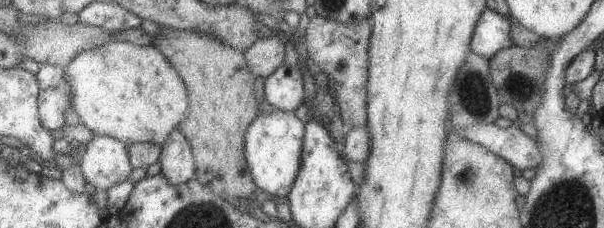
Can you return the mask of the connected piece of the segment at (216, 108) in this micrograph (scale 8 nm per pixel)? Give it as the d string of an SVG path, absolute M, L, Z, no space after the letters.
M162 26L158 29L158 35L160 37L156 37L153 45L166 57L186 85L188 111L186 111L182 123L177 128L184 134L190 144L195 178L214 193L223 196L233 193L239 199L236 201L237 208L242 210L250 197L254 199L254 192L258 189L254 185L244 157L244 133L260 111L254 94L255 75L252 75L246 69L243 53L220 43L212 35L191 31L176 31L176 29L168 29L168 27Z

